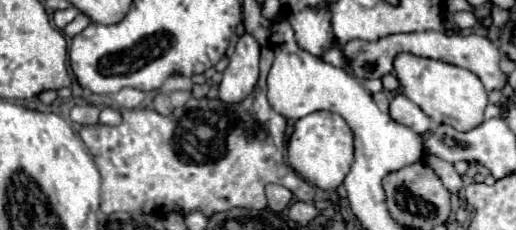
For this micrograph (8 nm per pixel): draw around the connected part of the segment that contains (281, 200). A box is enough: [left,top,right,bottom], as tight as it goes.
[266,185,292,213]

